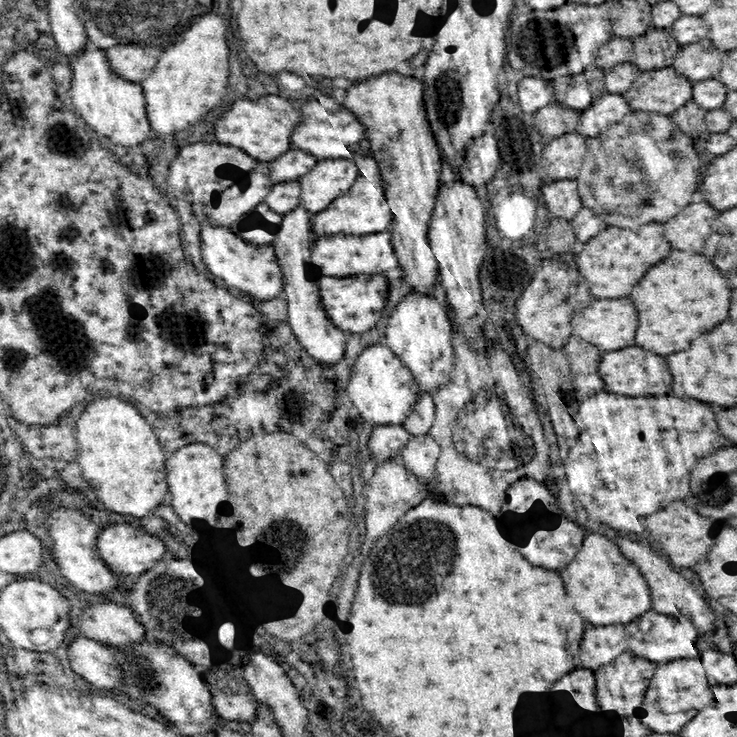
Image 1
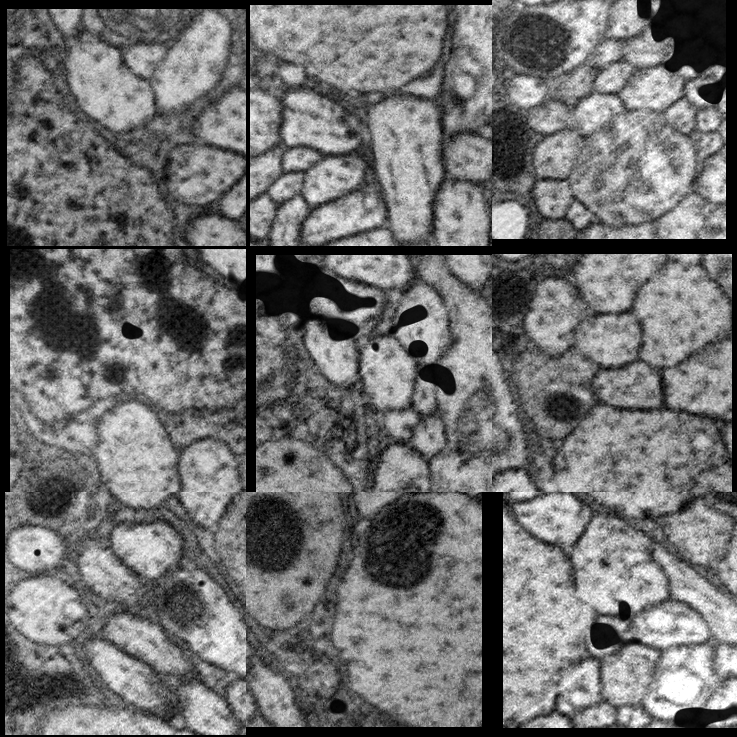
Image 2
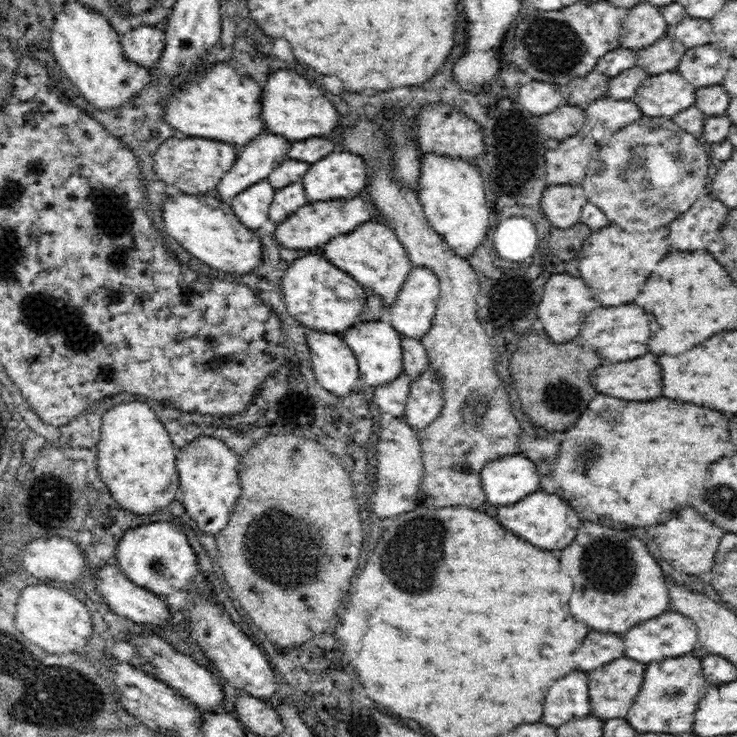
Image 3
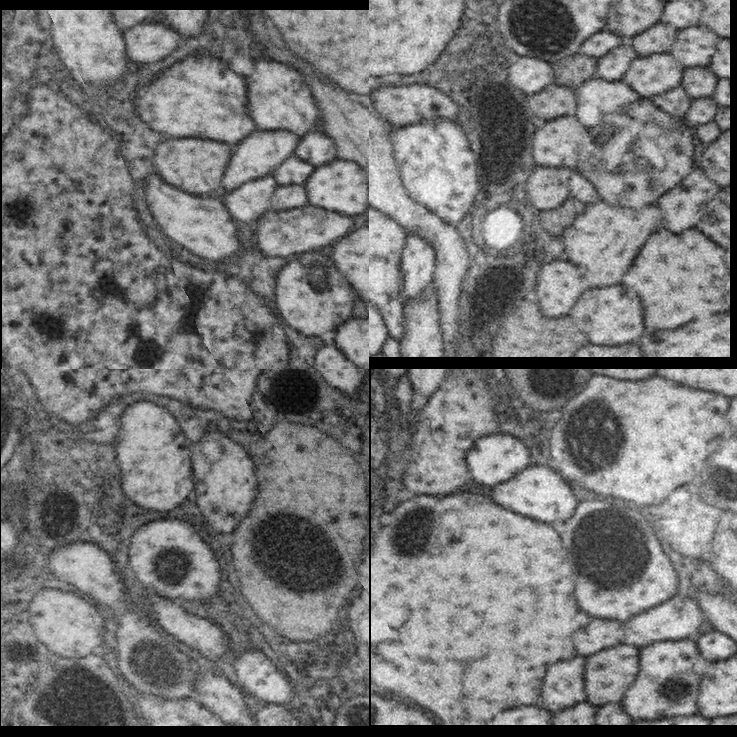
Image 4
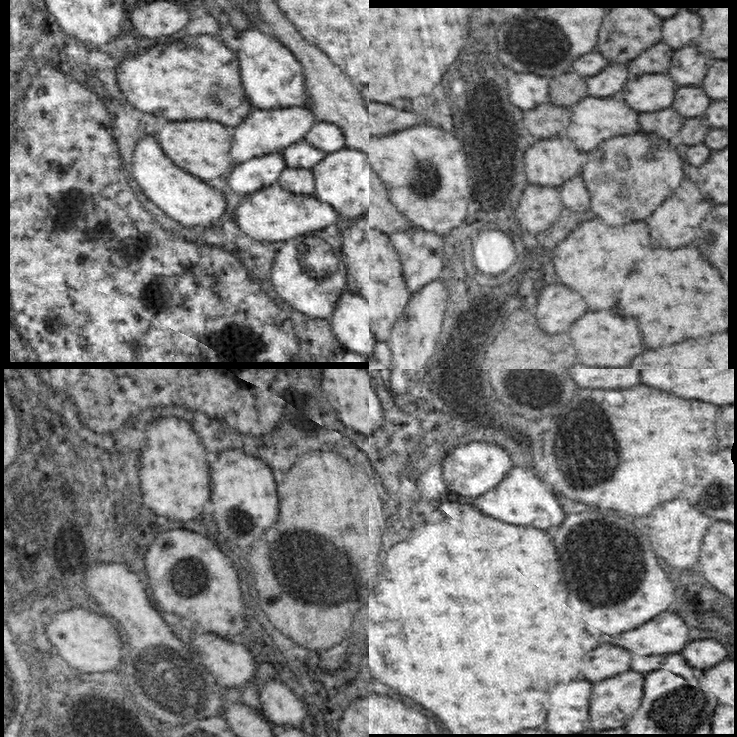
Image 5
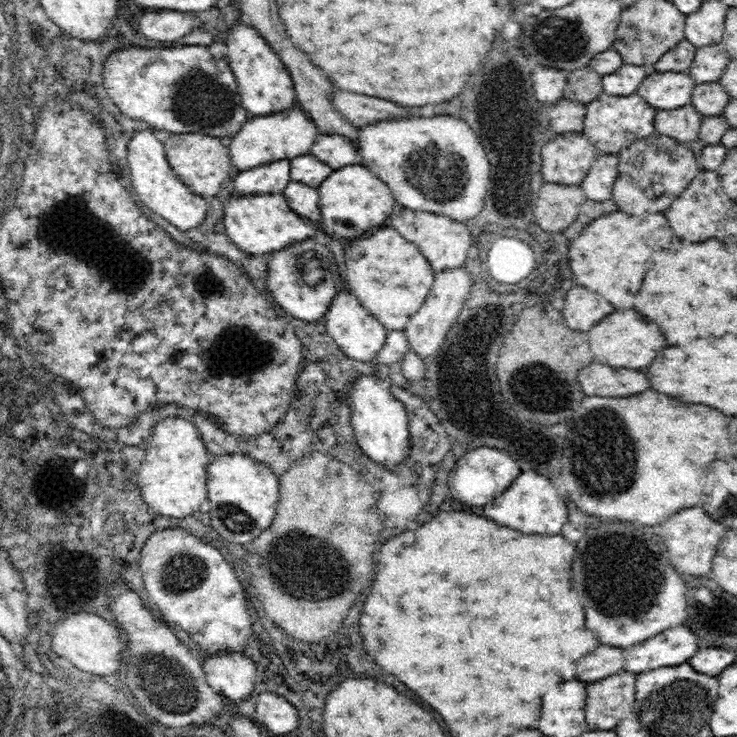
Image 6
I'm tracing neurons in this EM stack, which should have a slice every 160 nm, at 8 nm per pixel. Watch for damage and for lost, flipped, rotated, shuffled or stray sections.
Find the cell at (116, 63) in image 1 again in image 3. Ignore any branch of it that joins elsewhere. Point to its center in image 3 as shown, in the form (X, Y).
(144, 45)

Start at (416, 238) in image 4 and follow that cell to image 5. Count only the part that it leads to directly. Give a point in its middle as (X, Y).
(422, 254)

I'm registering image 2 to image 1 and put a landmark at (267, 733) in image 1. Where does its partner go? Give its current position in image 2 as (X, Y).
(253, 716)

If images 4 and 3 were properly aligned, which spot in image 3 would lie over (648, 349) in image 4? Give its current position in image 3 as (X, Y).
(659, 367)

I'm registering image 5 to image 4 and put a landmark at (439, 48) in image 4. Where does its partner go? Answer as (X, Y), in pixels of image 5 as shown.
(431, 68)

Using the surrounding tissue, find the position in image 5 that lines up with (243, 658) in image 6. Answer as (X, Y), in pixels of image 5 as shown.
(255, 663)

